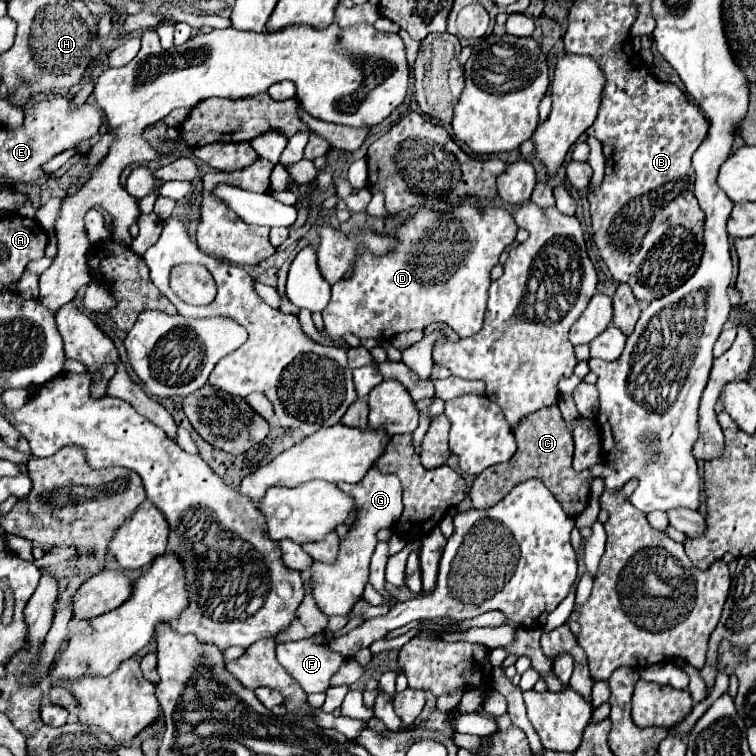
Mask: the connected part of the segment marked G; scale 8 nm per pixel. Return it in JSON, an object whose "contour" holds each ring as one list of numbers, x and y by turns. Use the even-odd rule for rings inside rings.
{"contour":[[371,466,361,482,337,484,337,486,345,494,351,494,355,498,357,520,353,522,349,534,341,540,341,550,339,550,337,560,333,564,313,562,313,566,307,572,307,576,311,578,315,602,321,608,321,612,325,612,327,616,345,616,353,608,353,604,359,600,369,580,369,562,377,544,375,534,379,528,393,526,399,520,401,510,403,510,399,478,395,474,381,474,377,466]]}

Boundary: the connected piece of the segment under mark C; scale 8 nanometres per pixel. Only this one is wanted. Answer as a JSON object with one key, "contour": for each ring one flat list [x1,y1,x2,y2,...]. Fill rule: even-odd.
{"contour":[[557,406,543,408,535,414,529,416,531,424,519,424,515,430,515,440,517,440,517,452,513,454,511,460,491,466,487,472,481,472,475,482,469,488,469,496,473,502,473,508,487,510,495,506,513,486,519,482,525,482,527,478,539,478,551,494,557,498,557,502,563,506,565,514,571,518,577,518,589,504,589,492,593,478,590,471,575,472,571,466,573,458,573,438,571,432,565,426,565,420,561,418,561,412]]}

